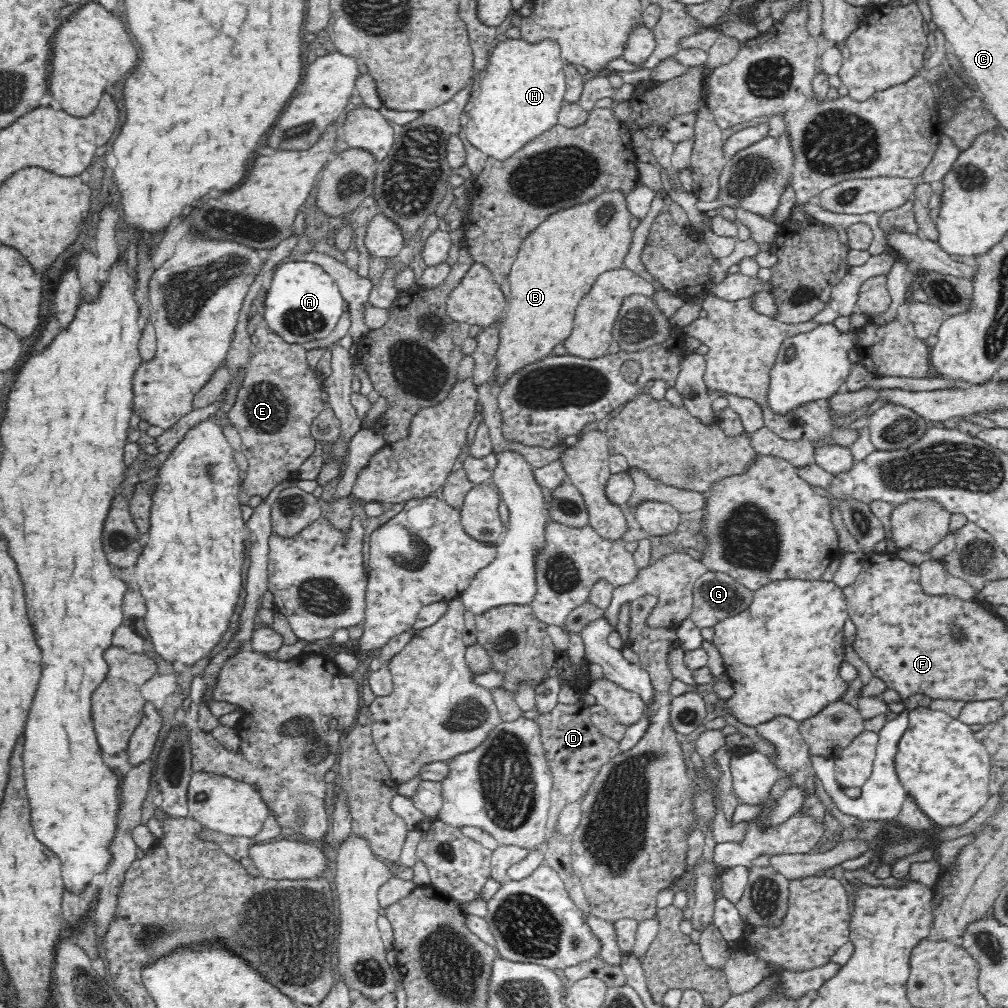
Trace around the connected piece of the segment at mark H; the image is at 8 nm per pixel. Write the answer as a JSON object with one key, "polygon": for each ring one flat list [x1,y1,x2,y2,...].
{"polygon":[[521,38,500,41,489,56,486,74,478,82,476,96,470,96,466,125,467,141,487,157,506,161,527,142,558,124,566,87,563,58,551,40,532,45]]}

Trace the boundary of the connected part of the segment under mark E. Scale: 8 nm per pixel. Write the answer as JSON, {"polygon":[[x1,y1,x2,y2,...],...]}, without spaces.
{"polygon":[[265,330,259,334,244,380,239,388,235,403,226,414,234,430,240,434,241,448,248,462,248,472,243,481,242,491,248,496,268,496,280,482,292,482,300,474,300,466,312,458,316,439,310,435,310,424,324,410,322,396,323,380,321,372,308,363,307,351,300,343,284,342,280,335]]}

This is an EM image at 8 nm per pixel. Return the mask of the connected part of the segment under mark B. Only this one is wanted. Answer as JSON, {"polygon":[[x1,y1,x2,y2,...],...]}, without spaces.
{"polygon":[[620,191,606,192,601,196,598,196,594,201,588,204,578,204,575,208,570,210,564,210,564,212,558,212,558,214,552,214,552,218,548,218,545,222,542,222,536,230,526,237,526,240,522,242,520,251,518,252,516,261,512,264,509,278,509,285,511,288,510,302,506,304,504,315,499,324,499,345,497,346,495,357,497,360,496,367,496,388,502,389,507,384,510,378,514,377,516,373,524,369,524,366,534,364,534,362,540,362,545,358,551,357,554,352,554,346,556,344,562,344,566,341,573,332,574,318,576,316,576,310,580,304,580,301,590,292,596,277,602,274,604,271,618,269,623,267,623,263,627,253,631,250,633,232,631,231,632,215,628,209,626,209,626,197,620,194]]}

